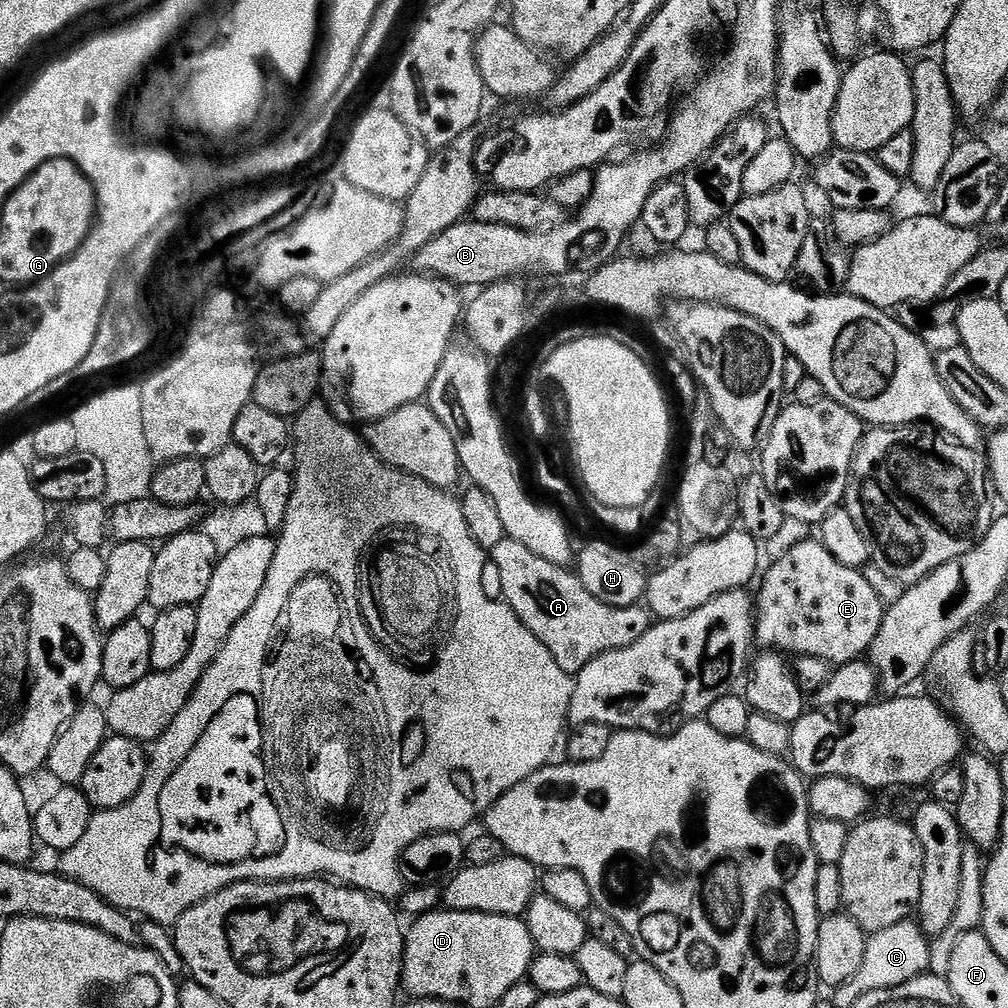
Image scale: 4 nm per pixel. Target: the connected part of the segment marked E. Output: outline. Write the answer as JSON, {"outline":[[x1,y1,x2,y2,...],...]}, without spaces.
{"outline":[[819,539,800,540,793,548,788,548,772,565,763,573,762,579,759,581,760,593,754,596,754,617,755,617,755,635,754,640,761,649,775,650,781,654,789,654,793,657,797,656,813,656,814,658,822,658,826,663,833,666,839,666,850,662,851,660,861,659,867,653,868,647,874,642,874,638,878,638,878,630,882,626,882,618,886,611,886,605,878,598,878,594,874,594,874,586,870,586,870,582,866,582,863,571,850,566,842,566,842,562,838,562,838,558,834,558,834,554,830,554,830,550,826,550,826,546,820,543]]}

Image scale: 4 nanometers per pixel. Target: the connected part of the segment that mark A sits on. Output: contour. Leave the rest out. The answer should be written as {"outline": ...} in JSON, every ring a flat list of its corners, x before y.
{"outline":[[507,538,498,542,498,546,494,546,490,554,490,564,491,567,496,567,496,576,500,579,499,595,504,603,510,606,510,610,514,610,514,614,518,614,522,626,526,626,526,630,530,630,530,634,534,634,534,638,538,638,538,642,542,642,542,646,546,646,546,650,554,654,554,662,558,662,558,666,562,666,562,670,567,672,581,672,591,660,610,650,634,646,634,642,638,642,638,638,642,638,642,634,646,634,646,630,654,623,647,607,640,604,606,606,606,602,598,602,598,598,594,598,594,594,590,594,590,590,582,586,579,576,571,567,563,568,554,562,546,562,546,558,538,558,538,554,522,546,522,542]]}

